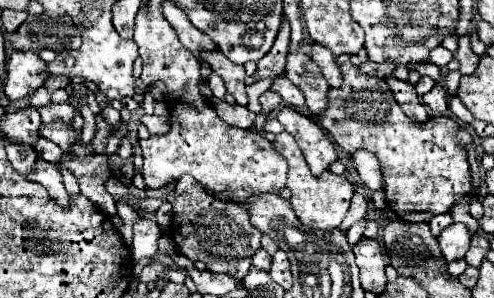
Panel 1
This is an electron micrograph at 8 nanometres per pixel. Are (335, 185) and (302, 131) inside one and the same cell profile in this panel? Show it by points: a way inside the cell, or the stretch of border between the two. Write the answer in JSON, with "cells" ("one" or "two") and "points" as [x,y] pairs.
{"cells":"two","points":[[285,131],[296,139],[306,164],[310,167],[311,173],[315,177],[320,177],[326,170],[330,169]]}

